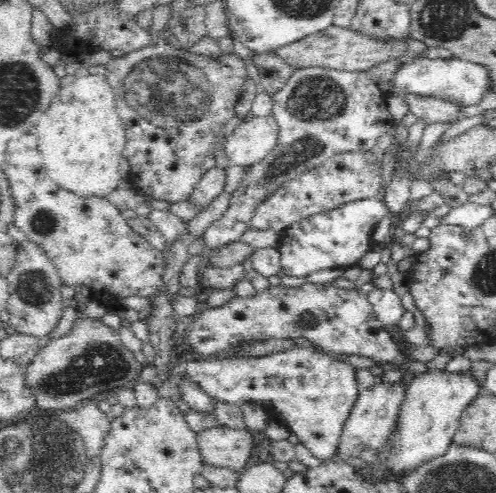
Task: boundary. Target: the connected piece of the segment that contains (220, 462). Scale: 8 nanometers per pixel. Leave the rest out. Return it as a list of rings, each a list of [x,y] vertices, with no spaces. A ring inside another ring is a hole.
[[[216,424],[197,433],[197,447],[203,463],[240,472],[252,452],[250,430],[234,430]]]

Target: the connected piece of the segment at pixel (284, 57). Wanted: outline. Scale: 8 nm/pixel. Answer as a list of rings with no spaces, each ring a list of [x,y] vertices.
[[[330,26],[323,32],[312,32],[312,34],[304,36],[295,42],[276,46],[276,48],[271,49],[270,53],[292,69],[322,67],[356,72],[368,70],[392,58],[404,56],[406,45],[398,44],[396,41],[392,43],[378,43],[378,41],[364,39],[364,37],[360,37],[349,29]]]

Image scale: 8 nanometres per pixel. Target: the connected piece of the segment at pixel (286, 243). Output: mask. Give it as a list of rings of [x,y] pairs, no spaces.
[[[365,196],[349,200],[341,204],[338,208],[313,214],[285,228],[279,233],[277,246],[281,254],[282,274],[296,276],[296,278],[306,278],[310,274],[314,274],[314,272],[320,272],[320,270],[342,269],[359,264],[360,260],[377,244],[372,239],[372,236],[374,236],[374,227],[384,216],[389,216],[388,214],[391,214],[391,211],[386,204],[382,204],[380,199],[376,196]]]

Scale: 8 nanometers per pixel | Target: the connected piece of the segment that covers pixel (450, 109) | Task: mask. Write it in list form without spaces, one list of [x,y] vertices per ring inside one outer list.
[[[410,92],[402,93],[400,96],[408,105],[410,113],[415,114],[419,119],[424,119],[426,124],[458,119],[461,116],[460,107],[432,96]]]

